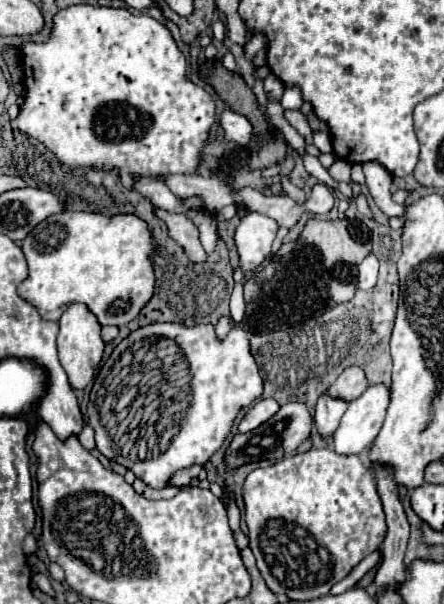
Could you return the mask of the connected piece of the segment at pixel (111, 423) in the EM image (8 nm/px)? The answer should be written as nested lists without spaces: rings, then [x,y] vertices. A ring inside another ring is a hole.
[[[150,323],[122,339],[104,361],[94,379],[86,415],[96,433],[96,449],[106,459],[128,467],[146,485],[162,489],[178,469],[208,463],[208,459],[222,447],[238,411],[248,407],[260,395],[262,377],[250,353],[248,333],[244,329],[232,327],[228,337],[218,341],[212,325],[182,327],[180,323]],[[150,341],[156,341],[154,349],[150,347]]]

